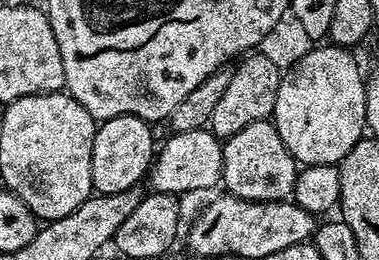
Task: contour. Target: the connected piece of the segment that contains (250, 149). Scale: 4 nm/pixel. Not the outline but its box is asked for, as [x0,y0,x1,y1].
[221,121,300,202]

